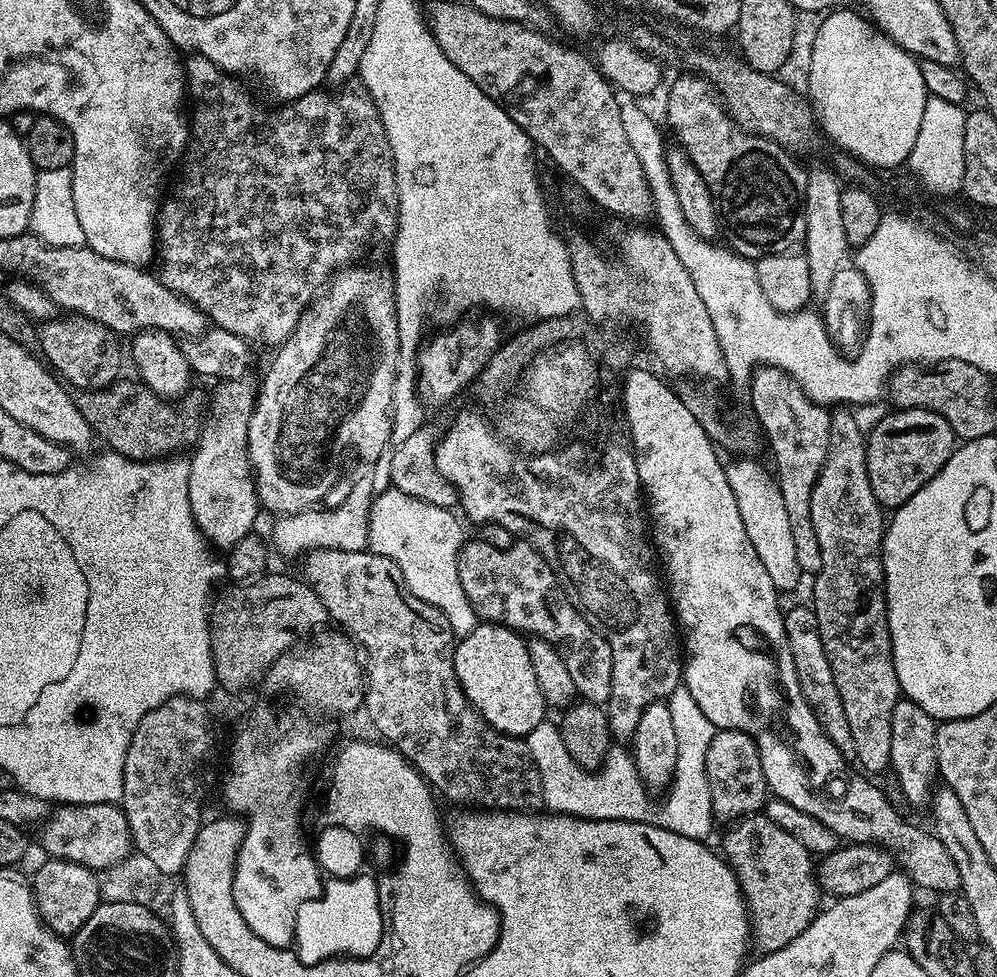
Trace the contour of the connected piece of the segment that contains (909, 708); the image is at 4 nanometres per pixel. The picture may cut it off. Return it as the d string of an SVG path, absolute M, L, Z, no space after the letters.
M902 698L894 706L894 716L890 718L890 772L900 783L901 794L912 804L927 805L934 795L934 785L938 780L937 727L937 721L910 699Z

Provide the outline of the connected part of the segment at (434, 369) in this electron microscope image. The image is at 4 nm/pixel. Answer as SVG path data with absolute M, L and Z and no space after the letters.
M480 314L477 320L464 318L451 325L447 330L440 330L436 337L425 346L417 358L416 364L420 367L420 384L424 387L423 395L432 400L452 400L464 387L471 385L478 379L480 364L496 343L496 328L487 315Z

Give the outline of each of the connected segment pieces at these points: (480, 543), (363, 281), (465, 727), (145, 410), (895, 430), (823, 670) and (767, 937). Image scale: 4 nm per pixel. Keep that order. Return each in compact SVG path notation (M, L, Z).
M483 538L465 539L458 558L458 578L462 581L462 590L466 590L466 598L470 598L470 606L474 606L481 621L502 624L563 650L571 657L568 669L577 693L589 704L607 705L614 674L610 646L570 599L558 579L557 569L538 549L527 542L514 542L508 548L499 548Z
M364 262L355 266L340 269L326 285L326 290L309 304L308 309L300 316L296 329L284 344L275 349L276 357L264 376L264 382L258 386L256 409L252 411L250 426L248 427L248 460L252 464L252 475L256 477L256 493L260 499L261 509L268 508L275 514L291 514L312 510L316 504L336 484L340 476L340 467L344 464L344 451L352 447L352 452L360 460L373 462L385 455L392 444L392 392L398 387L396 380L396 363L400 360L400 323L396 313L396 282L393 273L387 267L367 268Z
M318 548L307 560L308 565L302 573L304 583L311 584L327 608L329 617L346 629L366 657L362 708L368 711L368 720L376 727L375 735L407 758L441 797L444 795L446 799L454 800L460 804L458 806L513 812L539 809L544 802L542 778L538 778L527 743L491 728L460 688L454 674L458 637L450 622L446 622L446 614L430 606L430 602L422 602L422 598L414 598L414 594L410 594L402 578L402 570L398 570L389 556L367 550L347 552L341 548Z
M117 379L115 384L95 390L84 390L75 397L82 418L86 418L93 433L105 440L111 451L131 460L159 460L171 457L179 448L195 445L198 440L198 423L195 416L206 408L206 392L199 386L193 387L183 397L180 409L156 392L150 391L143 382L135 379Z
M896 408L889 416L884 416L867 433L866 470L869 472L870 488L874 498L885 510L901 508L956 451L958 441L956 431L938 414L921 408Z
M811 607L787 609L784 612L784 629L790 642L790 654L794 654L794 670L798 674L798 686L814 710L822 730L838 746L846 758L852 756L854 738L850 735L850 725L846 722L846 710L842 710L842 698L838 698L838 686L834 686L834 670L830 670L830 658L826 658L826 646L822 646L822 634L818 634L818 618Z
M764 814L745 816L729 828L732 829L724 836L722 855L736 871L744 895L751 947L755 951L757 948L760 954L782 950L782 946L794 942L794 938L810 926L821 907L821 893L814 875L814 856L792 834Z

